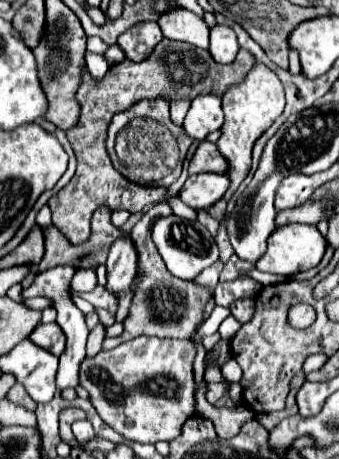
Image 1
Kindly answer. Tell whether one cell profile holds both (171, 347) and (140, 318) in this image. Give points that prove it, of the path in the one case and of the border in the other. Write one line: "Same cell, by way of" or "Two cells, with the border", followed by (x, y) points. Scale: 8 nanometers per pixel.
Two cells, with the border (102, 349), (106, 351), (113, 350), (113, 348), (129, 340), (134, 340), (144, 335), (157, 338), (192, 339)

